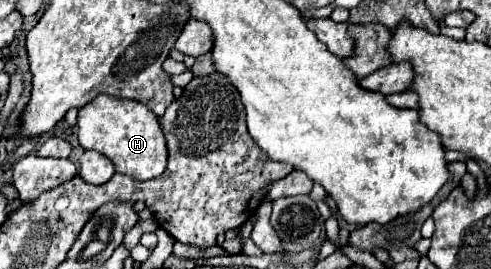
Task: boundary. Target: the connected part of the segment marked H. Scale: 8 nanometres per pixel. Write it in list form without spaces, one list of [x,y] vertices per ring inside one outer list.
[[[98,95],[78,113],[78,139],[82,149],[94,149],[106,155],[114,163],[116,173],[130,175],[138,181],[154,179],[166,169],[166,139],[158,117],[138,101]]]

